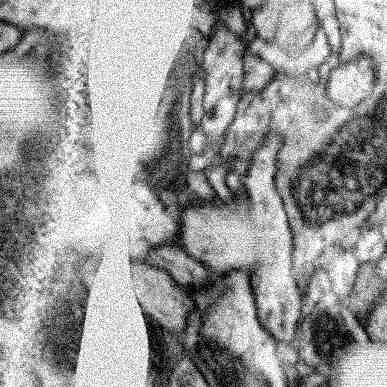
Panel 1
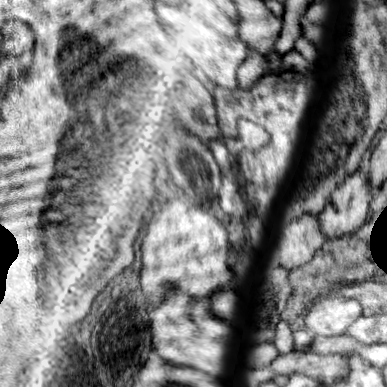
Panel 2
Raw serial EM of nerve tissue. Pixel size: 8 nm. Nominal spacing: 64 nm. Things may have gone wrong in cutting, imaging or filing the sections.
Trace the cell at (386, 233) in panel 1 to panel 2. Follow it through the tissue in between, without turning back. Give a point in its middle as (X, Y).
(350, 208)

